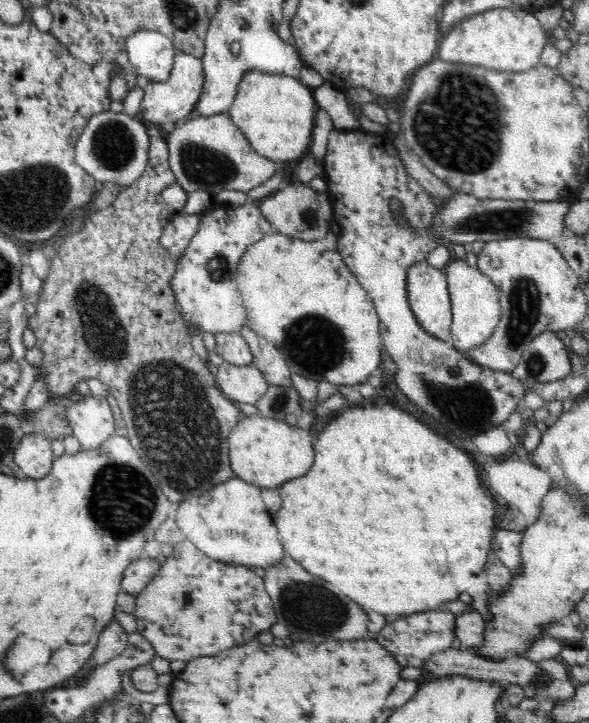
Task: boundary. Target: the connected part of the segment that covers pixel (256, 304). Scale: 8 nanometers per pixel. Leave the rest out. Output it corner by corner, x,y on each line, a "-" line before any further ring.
275,231
266,235
242,254
234,282
244,301
245,324
276,345
291,370
304,378
337,385
366,383
368,376
380,366
383,342
376,309
366,289
337,251
337,236
332,232
315,241
304,241

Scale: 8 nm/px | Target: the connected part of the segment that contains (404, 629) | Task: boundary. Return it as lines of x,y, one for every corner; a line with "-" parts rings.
447,609
405,615
393,623
386,623
374,641
378,641
384,649
390,651
403,667
420,667
433,654
452,648
452,642
455,639
454,618
456,614

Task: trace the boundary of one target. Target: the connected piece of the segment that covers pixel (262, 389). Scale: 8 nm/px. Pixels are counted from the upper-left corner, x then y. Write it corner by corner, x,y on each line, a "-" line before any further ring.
224,361
217,367
216,385
234,403
255,404
269,388
262,371
252,363
236,366

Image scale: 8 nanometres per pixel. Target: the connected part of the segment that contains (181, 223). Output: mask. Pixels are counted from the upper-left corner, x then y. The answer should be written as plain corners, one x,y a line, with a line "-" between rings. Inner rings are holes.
202,213
198,214
174,214
164,228
160,243
170,253
174,260
182,257
191,238
195,235
200,224

